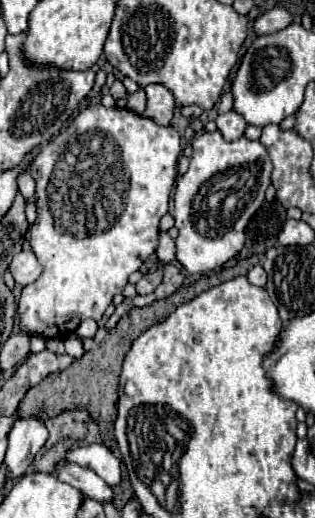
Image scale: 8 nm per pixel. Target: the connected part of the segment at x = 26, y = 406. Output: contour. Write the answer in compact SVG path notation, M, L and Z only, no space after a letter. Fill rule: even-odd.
M226 269L222 273L212 273L212 275L204 275L200 277L196 283L184 285L180 287L174 295L164 297L164 299L156 299L154 303L146 305L146 307L134 307L134 311L128 311L114 329L110 329L104 337L104 341L98 345L96 351L86 351L80 359L76 359L66 371L48 375L46 379L42 379L42 383L38 383L36 387L28 389L28 393L24 395L20 407L18 407L18 417L38 417L38 419L48 419L58 415L64 409L74 409L74 407L84 407L88 409L88 413L92 415L92 419L98 423L104 445L106 447L114 447L114 419L116 419L116 407L118 407L118 377L120 377L120 369L122 369L122 359L126 357L132 341L146 331L148 327L156 325L158 321L166 319L178 305L194 299L196 295L200 295L202 291L210 289L212 285L218 285L222 281L232 279L234 275L238 275L236 269Z

